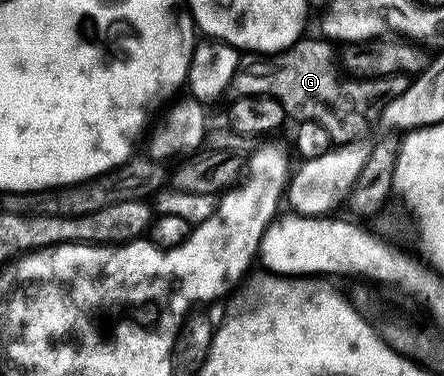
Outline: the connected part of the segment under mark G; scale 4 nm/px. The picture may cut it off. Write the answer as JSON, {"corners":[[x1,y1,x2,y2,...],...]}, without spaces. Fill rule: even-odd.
{"corners":[[301,40,277,54,249,53,241,57,231,93,242,98,266,96,278,100,289,119,322,124,334,144,363,139,368,125,379,119,388,101,408,87,409,79,398,74,387,74,384,78,340,78,333,47,327,41,319,41]]}

